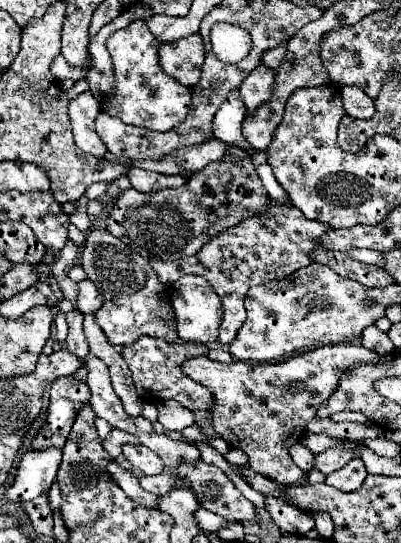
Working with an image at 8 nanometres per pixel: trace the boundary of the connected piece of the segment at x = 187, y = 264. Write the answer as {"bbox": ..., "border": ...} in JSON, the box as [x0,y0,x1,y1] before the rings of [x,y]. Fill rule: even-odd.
{"bbox":[150,206,330,344],"border":[[[270,206],[266,214],[244,218],[242,222],[238,222],[238,226],[224,230],[218,238],[206,242],[206,246],[202,246],[194,256],[185,256],[174,261],[150,260],[150,264],[166,286],[172,286],[184,274],[204,276],[220,296],[226,310],[218,340],[222,344],[230,344],[232,338],[238,334],[242,322],[246,320],[244,298],[250,286],[286,278],[311,264],[310,250],[314,250],[314,240],[326,230],[330,228],[314,220],[306,220],[296,206]]]}

